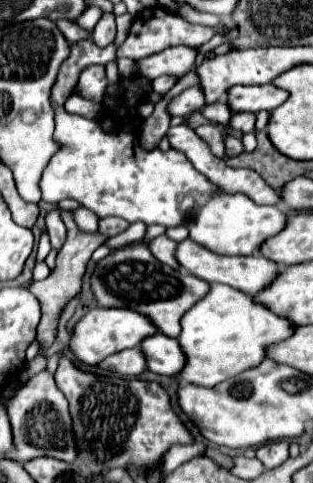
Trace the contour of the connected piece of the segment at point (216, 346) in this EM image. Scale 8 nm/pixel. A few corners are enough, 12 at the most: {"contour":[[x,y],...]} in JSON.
{"contour":[[213,283],[181,317],[177,381],[259,365],[293,325]]}

